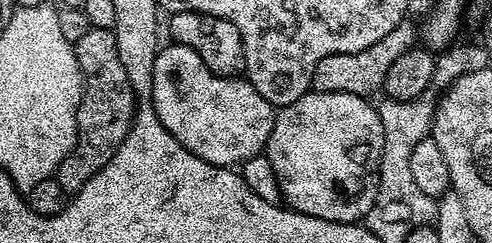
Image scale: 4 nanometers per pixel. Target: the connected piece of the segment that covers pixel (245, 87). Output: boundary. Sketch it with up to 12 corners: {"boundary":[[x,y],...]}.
{"boundary":[[192,48],[159,49],[149,101],[188,152],[263,153],[275,107]]}

